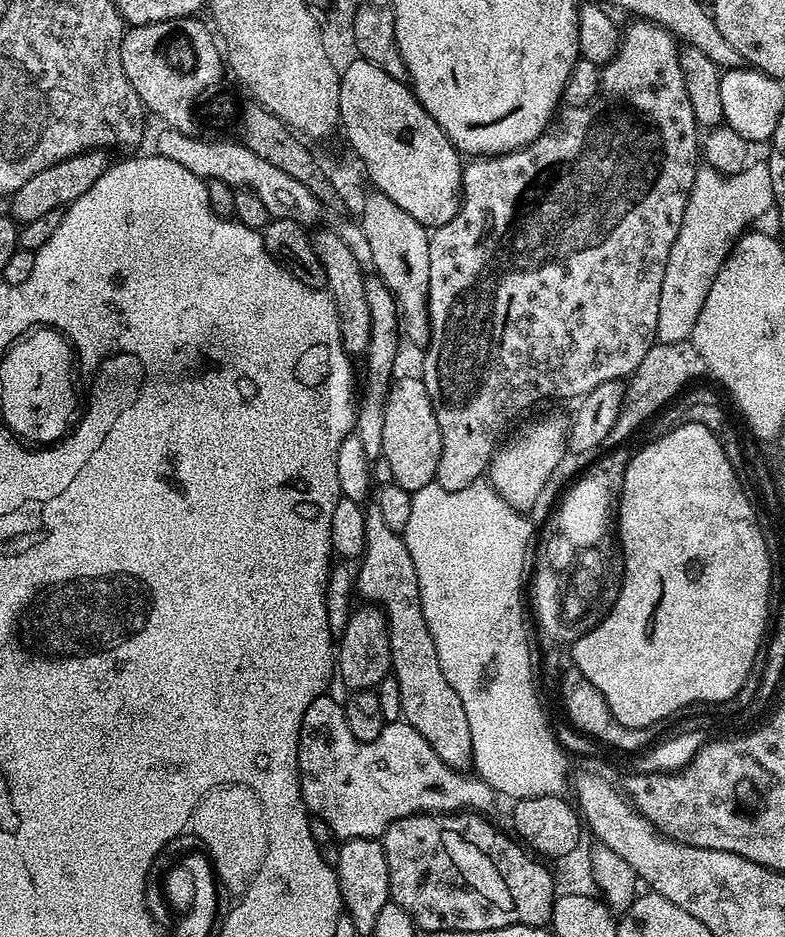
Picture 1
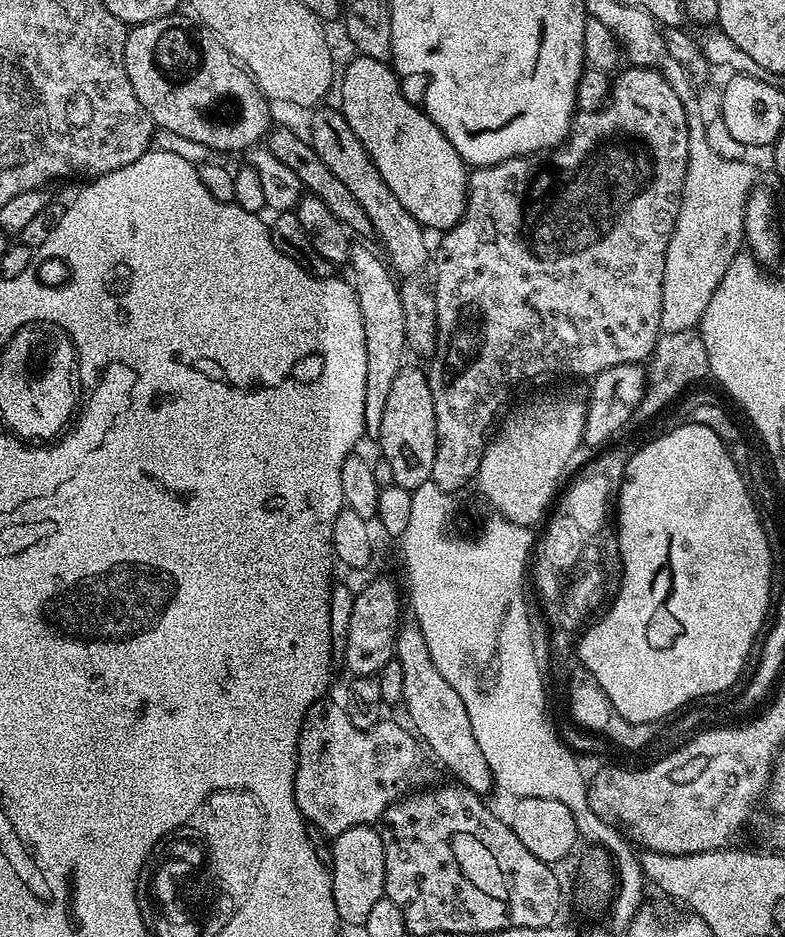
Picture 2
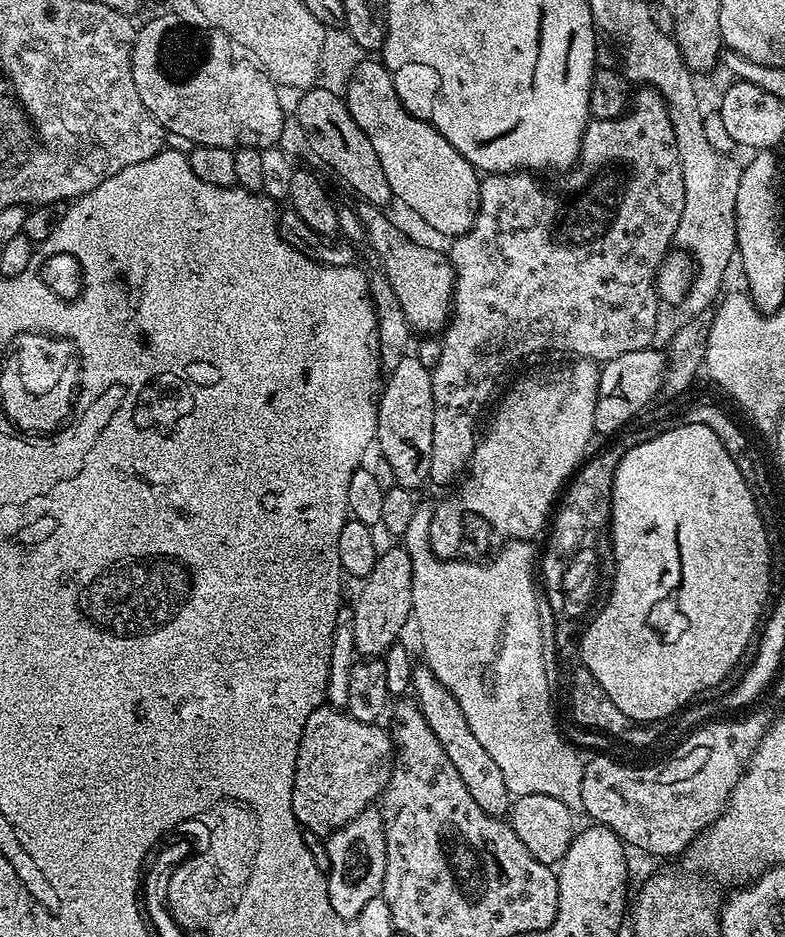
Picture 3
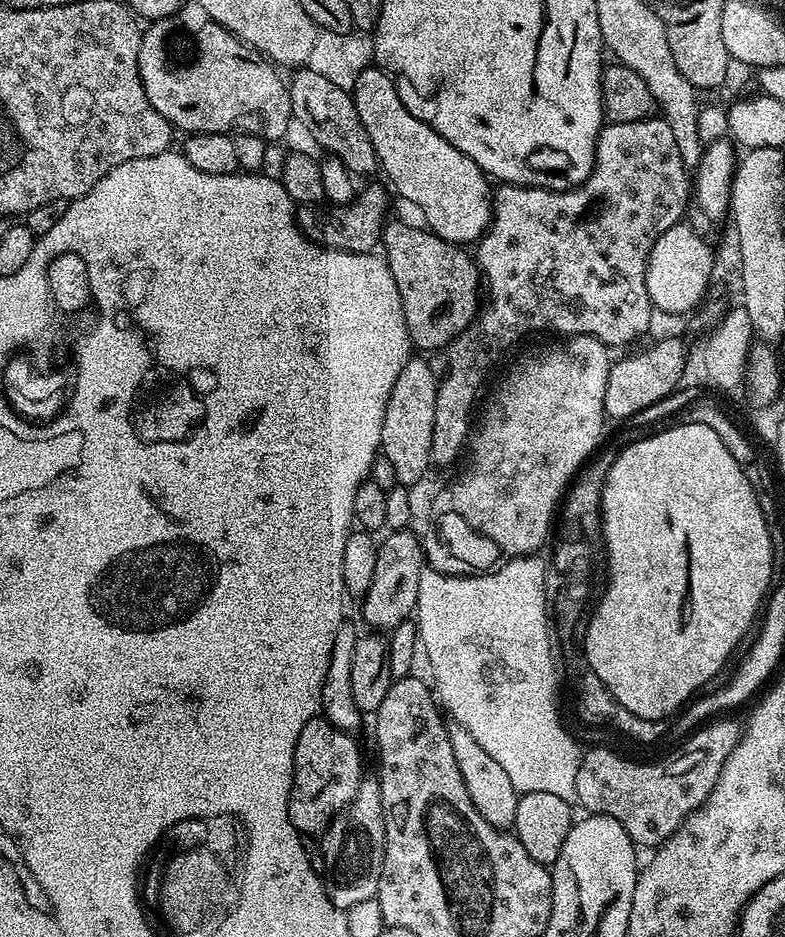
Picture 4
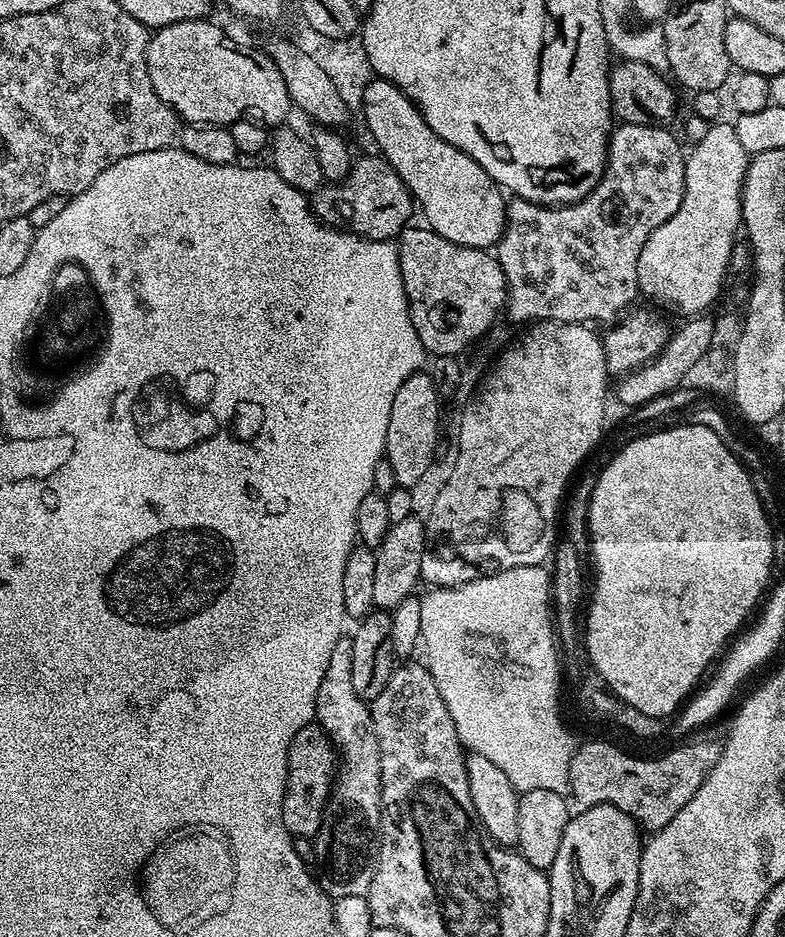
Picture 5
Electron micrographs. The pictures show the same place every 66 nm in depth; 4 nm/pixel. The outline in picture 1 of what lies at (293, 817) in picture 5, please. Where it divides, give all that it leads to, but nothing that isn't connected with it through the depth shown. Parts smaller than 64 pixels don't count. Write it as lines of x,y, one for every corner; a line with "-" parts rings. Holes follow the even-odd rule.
325,694
310,702
310,710
302,718
300,741
298,742
298,766
300,767
300,789
304,805
313,817
326,822
326,826
341,841
361,836
367,840
383,837
384,831
398,818
415,816
418,812
462,812
488,814
492,808
494,793
485,780
464,770
446,766
438,754
426,742
414,726
406,722
385,723
374,742
358,742
344,717
344,705
338,699
331,700

